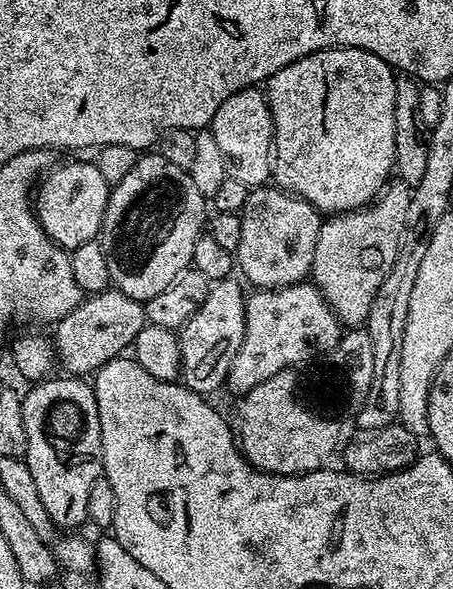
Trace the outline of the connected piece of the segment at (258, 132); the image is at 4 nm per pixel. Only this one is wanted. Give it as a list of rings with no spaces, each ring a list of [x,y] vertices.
[[[259,88],[243,89],[230,95],[230,99],[214,111],[210,132],[214,135],[214,143],[218,143],[218,151],[222,151],[230,177],[250,187],[263,186],[267,182],[264,180],[269,180],[274,164],[272,112],[267,96]]]

